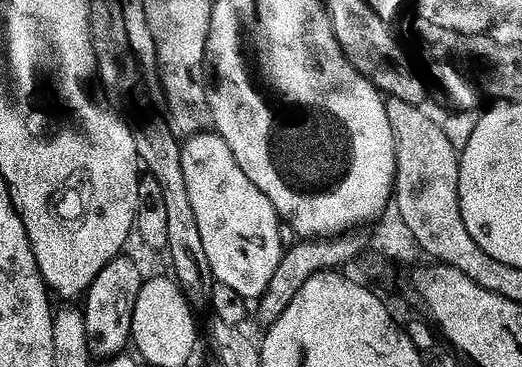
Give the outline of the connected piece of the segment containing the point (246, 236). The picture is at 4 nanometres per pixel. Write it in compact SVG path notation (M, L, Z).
M197 132L183 139L180 175L194 212L198 236L202 236L206 260L210 260L213 279L234 288L246 300L259 298L270 276L274 276L282 253L278 238L282 222L270 200L250 184L226 140L215 132Z

